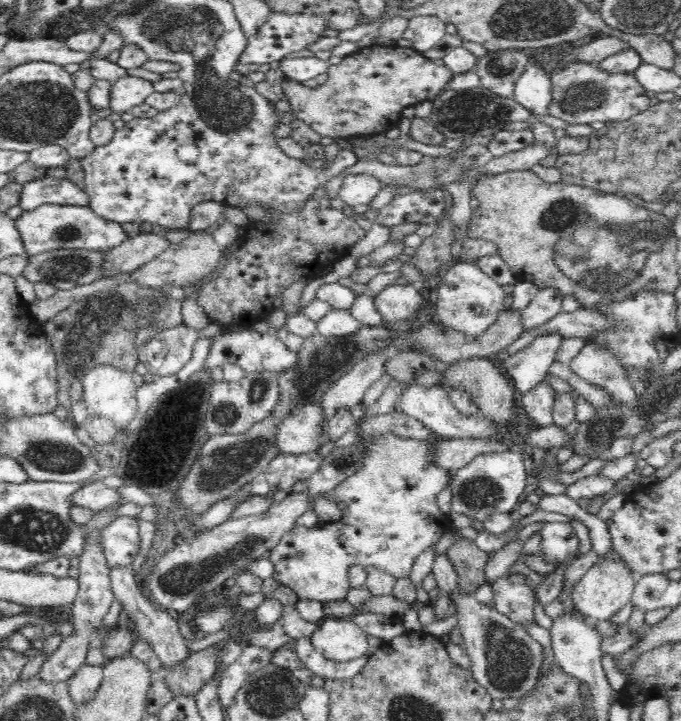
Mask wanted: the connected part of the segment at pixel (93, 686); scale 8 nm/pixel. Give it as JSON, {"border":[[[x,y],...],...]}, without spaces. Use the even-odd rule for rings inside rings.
{"border":[[[84,665],[67,681],[70,696],[77,705],[86,704],[96,696],[102,682],[102,674],[102,666]]]}

